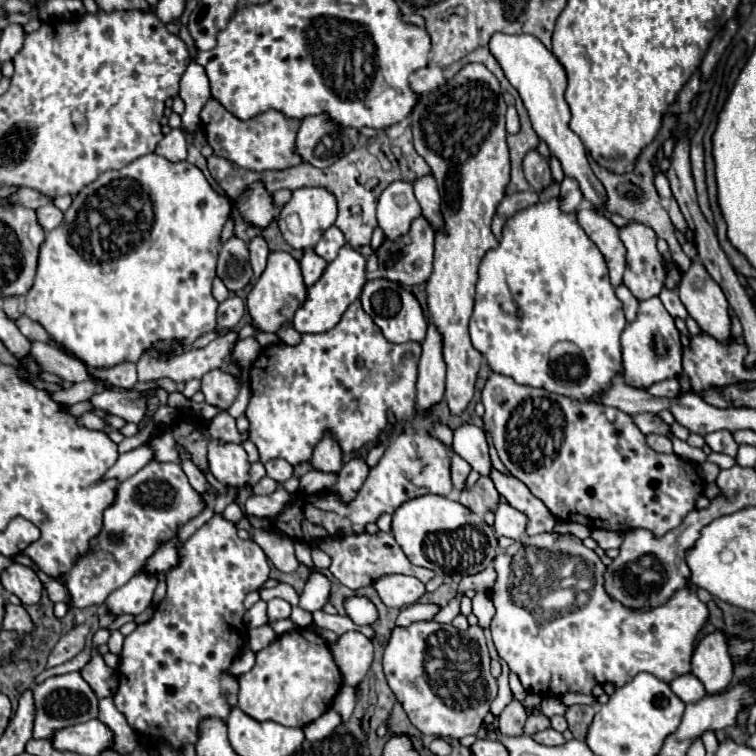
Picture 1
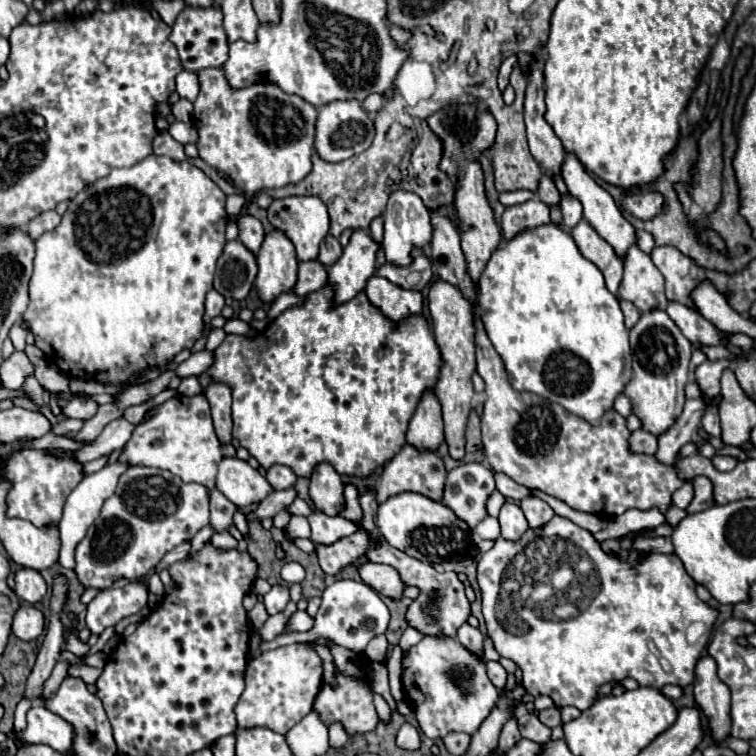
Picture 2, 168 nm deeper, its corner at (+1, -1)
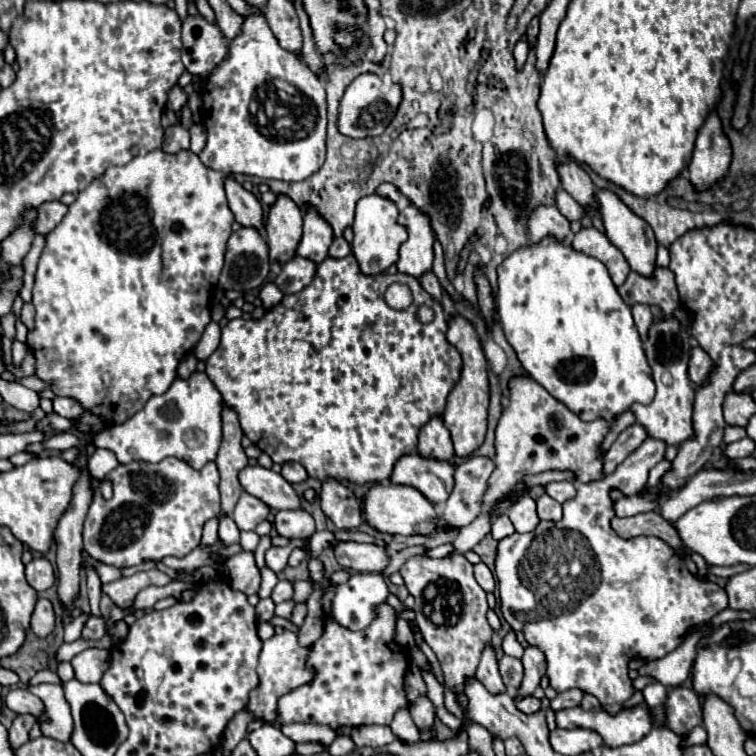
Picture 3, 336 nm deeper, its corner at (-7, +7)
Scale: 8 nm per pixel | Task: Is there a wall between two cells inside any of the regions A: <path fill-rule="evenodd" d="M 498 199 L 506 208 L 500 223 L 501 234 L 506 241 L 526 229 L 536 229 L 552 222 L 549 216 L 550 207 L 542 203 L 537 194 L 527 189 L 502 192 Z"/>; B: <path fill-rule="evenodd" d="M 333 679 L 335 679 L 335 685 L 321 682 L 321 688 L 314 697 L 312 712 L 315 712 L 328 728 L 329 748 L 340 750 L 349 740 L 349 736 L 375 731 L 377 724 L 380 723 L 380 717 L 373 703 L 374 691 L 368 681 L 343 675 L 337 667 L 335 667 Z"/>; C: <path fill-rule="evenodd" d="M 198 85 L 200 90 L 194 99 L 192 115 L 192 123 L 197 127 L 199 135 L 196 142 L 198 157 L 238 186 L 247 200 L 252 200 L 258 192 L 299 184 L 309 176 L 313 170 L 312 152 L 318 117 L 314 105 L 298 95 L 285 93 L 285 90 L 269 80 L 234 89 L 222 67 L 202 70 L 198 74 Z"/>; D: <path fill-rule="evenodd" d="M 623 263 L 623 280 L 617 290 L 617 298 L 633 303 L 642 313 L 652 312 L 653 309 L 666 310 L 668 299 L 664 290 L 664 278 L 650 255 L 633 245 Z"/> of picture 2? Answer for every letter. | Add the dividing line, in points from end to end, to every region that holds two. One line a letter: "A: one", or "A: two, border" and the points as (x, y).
A: two, border (536, 197), (520, 203), (505, 207)
B: two, border (327, 727), (338, 723), (348, 736)
C: one
D: one

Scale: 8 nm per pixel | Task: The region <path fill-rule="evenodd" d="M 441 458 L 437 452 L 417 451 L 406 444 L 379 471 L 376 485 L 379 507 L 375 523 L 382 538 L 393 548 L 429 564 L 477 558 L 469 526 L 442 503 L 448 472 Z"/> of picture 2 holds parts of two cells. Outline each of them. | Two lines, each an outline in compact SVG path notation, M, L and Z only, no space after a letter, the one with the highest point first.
M409 444L404 445L379 471L375 494L377 503L384 503L389 497L406 492L419 493L421 496L429 497L429 500L442 502L448 472L441 458L437 452L417 451Z
M406 492L393 495L378 506L376 527L382 538L393 548L429 564L477 558L469 526L460 521L442 502L429 500L429 497L419 493Z

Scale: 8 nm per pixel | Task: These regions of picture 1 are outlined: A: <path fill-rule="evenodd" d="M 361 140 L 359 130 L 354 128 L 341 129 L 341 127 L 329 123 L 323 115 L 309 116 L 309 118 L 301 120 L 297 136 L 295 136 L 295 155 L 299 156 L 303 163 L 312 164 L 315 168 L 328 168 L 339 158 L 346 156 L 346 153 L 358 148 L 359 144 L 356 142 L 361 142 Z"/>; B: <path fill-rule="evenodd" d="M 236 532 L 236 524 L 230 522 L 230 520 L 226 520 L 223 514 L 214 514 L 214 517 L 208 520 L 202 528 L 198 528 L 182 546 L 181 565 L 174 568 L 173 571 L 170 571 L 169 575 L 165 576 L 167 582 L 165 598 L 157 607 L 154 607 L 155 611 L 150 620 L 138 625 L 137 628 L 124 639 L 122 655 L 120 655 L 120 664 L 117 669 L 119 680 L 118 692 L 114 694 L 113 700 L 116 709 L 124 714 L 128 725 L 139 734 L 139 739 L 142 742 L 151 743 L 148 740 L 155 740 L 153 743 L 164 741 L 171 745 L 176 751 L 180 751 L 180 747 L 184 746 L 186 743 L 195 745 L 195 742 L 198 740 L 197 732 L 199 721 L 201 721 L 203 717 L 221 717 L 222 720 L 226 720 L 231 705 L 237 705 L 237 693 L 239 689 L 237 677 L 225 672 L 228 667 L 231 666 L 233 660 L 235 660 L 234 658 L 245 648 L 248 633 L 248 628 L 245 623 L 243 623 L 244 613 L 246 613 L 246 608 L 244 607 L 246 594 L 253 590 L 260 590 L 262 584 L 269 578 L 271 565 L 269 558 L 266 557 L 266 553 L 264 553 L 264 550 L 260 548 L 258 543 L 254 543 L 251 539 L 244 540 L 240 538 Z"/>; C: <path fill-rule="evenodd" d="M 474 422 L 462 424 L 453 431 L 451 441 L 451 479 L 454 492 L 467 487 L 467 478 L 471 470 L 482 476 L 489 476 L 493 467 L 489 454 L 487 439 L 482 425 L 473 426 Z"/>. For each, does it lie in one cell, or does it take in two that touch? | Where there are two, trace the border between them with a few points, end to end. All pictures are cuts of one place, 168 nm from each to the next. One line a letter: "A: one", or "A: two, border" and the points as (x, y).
A: one
B: one
C: two, border (451, 452), (462, 457), (473, 468)

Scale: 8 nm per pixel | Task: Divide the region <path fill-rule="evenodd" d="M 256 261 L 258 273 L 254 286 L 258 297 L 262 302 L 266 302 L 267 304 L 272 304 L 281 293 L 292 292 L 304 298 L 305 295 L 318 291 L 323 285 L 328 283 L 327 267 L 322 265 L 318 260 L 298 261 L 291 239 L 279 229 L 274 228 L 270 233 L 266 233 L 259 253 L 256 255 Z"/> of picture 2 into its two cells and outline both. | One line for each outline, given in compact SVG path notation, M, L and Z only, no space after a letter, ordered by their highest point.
M274 228L266 233L256 261L258 273L254 286L262 302L272 304L281 293L292 292L300 261L291 239L283 231Z
M318 260L300 261L298 265L297 282L293 286L292 293L304 298L305 295L318 291L328 283L327 267Z

